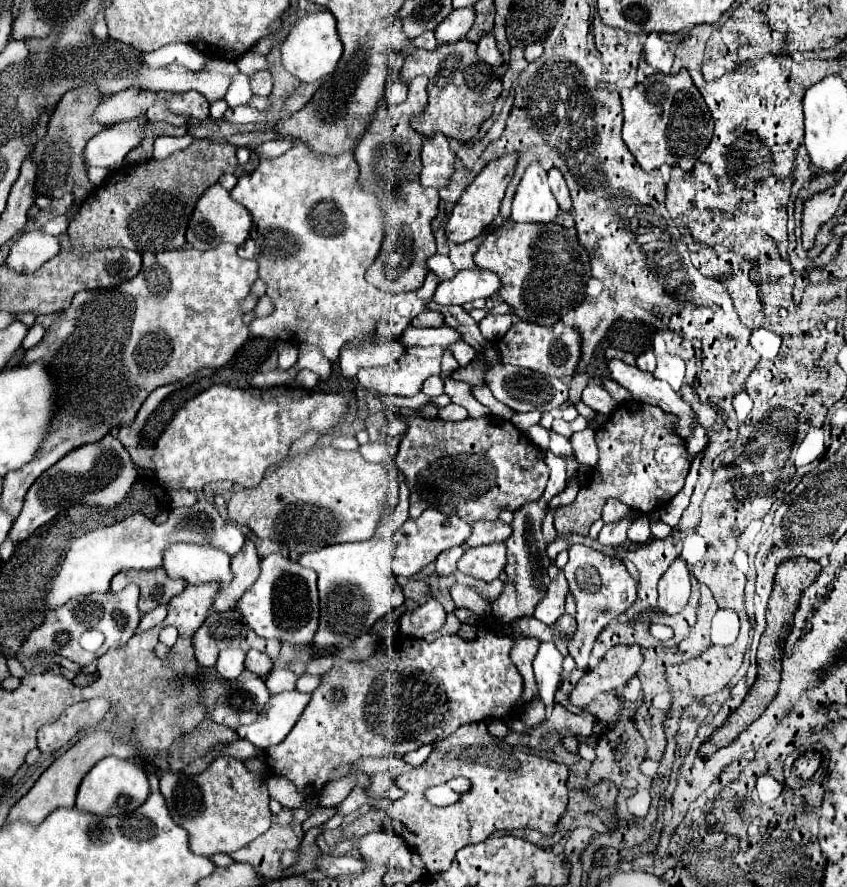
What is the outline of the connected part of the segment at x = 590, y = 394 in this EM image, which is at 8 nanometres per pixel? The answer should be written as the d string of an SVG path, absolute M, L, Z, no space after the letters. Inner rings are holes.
M593 382L585 386L581 400L583 400L589 408L593 408L595 412L605 414L605 416L609 416L609 414L615 410L615 406L617 406L617 402L609 396L609 392L607 392L603 386L593 384Z

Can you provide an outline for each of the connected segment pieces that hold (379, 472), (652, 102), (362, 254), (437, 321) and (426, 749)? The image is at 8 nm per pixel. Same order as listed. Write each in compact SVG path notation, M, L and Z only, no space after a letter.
M325 436L317 442L319 448L309 454L289 458L275 472L265 476L257 488L239 488L233 492L227 510L229 518L241 526L251 528L259 538L271 538L289 548L289 552L303 554L313 552L329 544L341 542L361 542L369 540L375 534L375 528L385 512L385 498L389 488L389 470L381 464L369 462L361 456L359 450L337 450L333 446L322 446Z
M683 68L673 74L653 74L641 84L621 90L623 104L623 132L621 138L637 164L651 172L663 164L679 166L685 172L693 168L701 152L713 136L711 112L695 88L689 72Z
M295 142L293 148L277 158L259 158L257 168L241 176L231 190L231 198L243 204L253 218L249 238L239 246L237 254L259 264L259 278L267 284L267 296L273 302L273 312L269 316L251 322L249 330L253 336L307 342L335 362L343 346L361 346L361 342L375 332L385 310L383 300L387 292L367 284L365 272L381 250L385 212L375 194L367 194L357 186L357 174L359 168L353 152L321 158L309 152L301 142Z
M425 310L423 314L419 314L419 316L411 322L411 326L415 326L415 328L439 328L439 326L443 326L443 324L445 324L443 314L441 314L441 312L435 312L435 310Z
M429 744L429 746L421 746L419 750L415 750L415 752L407 754L407 756L403 756L403 760L405 760L409 766L421 766L421 764L427 762L427 758L429 758L429 754L431 754L433 748L435 748L433 744Z

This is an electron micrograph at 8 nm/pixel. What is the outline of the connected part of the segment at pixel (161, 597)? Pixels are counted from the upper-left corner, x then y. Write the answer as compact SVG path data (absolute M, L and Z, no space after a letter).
M163 568L155 570L129 570L129 572L119 572L111 580L111 592L123 590L129 582L135 582L141 590L139 594L139 610L149 612L157 606L169 604L169 600L177 594L181 594L187 586L183 580L171 580L167 578Z

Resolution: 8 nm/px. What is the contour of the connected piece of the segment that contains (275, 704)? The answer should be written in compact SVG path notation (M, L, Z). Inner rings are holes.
M297 690L271 696L263 714L253 724L237 728L239 738L249 740L257 748L269 748L283 742L295 726L295 722L299 720L305 706L309 704L309 700L311 694Z

